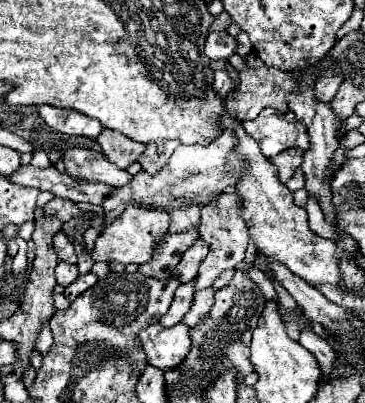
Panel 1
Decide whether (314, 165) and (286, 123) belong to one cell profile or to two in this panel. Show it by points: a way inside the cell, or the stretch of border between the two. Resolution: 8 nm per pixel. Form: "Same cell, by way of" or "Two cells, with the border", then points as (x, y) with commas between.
Two cells, with the border (290, 109), (295, 113), (297, 120), (303, 123), (307, 129), (310, 146), (307, 151), (304, 151)

